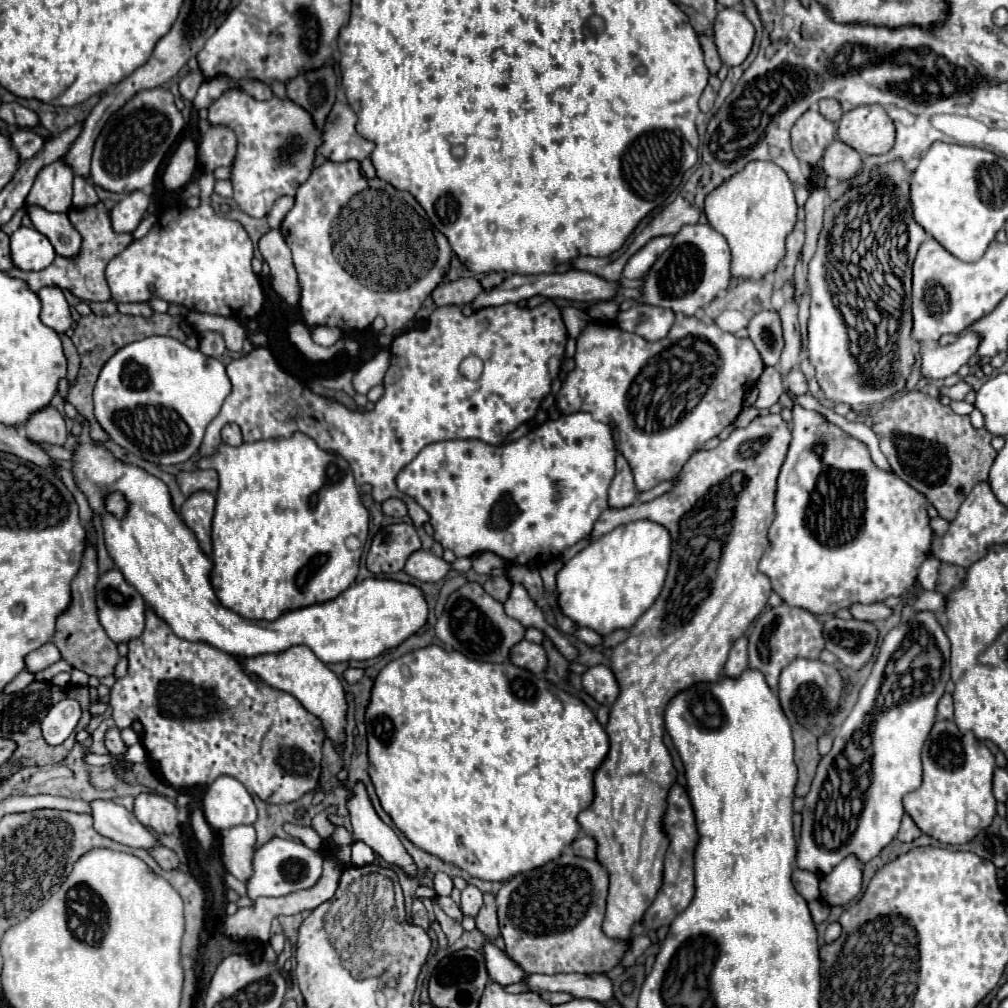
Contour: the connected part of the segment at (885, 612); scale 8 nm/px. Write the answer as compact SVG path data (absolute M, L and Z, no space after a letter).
M871 603L871 605L851 605L849 611L853 613L855 619L863 619L863 621L883 621L887 617L893 615L893 609L887 607L885 603Z

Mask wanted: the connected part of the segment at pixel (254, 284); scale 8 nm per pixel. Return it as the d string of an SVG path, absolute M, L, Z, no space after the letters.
M211 171L203 173L199 179L201 185L201 205L197 209L186 206L169 208L161 213L153 229L133 241L123 253L119 253L105 269L105 277L111 289L111 295L117 303L133 303L133 301L149 301L151 297L165 299L169 303L183 305L191 311L199 313L215 313L225 317L237 317L237 319L254 318L263 305L263 289L259 285L259 277L251 269L253 259L253 243L249 239L247 231L239 221L227 219L219 215L211 203L209 195L213 193L215 177Z

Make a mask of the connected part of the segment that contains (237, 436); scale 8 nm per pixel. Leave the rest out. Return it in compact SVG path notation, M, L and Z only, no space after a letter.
M225 425L223 431L221 431L221 437L227 445L233 445L233 447L239 447L243 441L241 441L241 431L237 425Z

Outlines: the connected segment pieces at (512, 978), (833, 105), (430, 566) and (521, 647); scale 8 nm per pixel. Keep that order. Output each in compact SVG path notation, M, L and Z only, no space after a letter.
M487 943L485 949L485 961L487 961L487 971L489 977L499 983L499 985L509 985L509 983L519 983L525 979L525 973L519 965L515 965L503 951L499 951L493 943Z
M821 99L819 111L821 111L821 115L825 115L829 121L835 121L835 123L843 117L843 109L841 109L839 101L835 101L835 99Z
M419 549L407 559L403 571L417 577L419 581L435 583L435 581L441 581L451 569L459 573L467 573L471 569L471 559L465 557L465 559L455 559L455 563L447 563L441 557L435 557L431 551Z
M525 639L511 649L511 661L517 667L523 667L535 675L543 675L547 669L547 653L543 645L537 645Z

